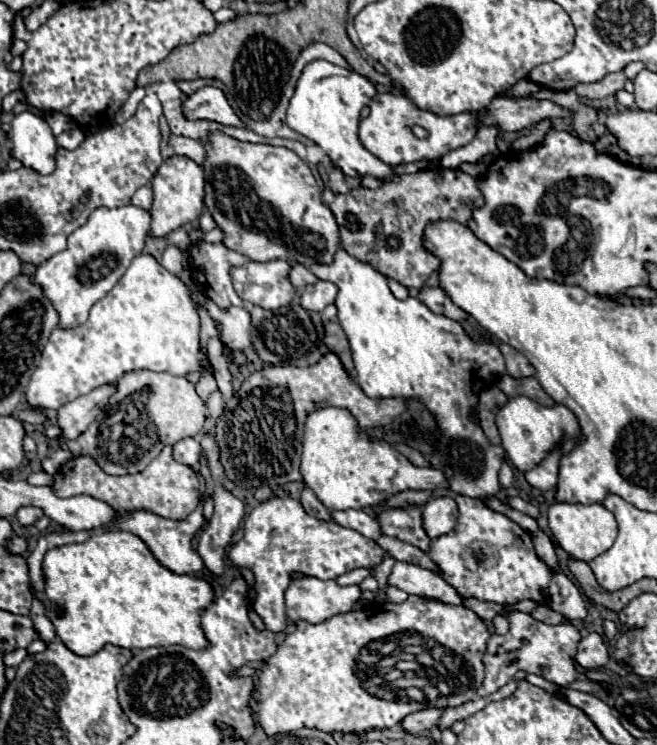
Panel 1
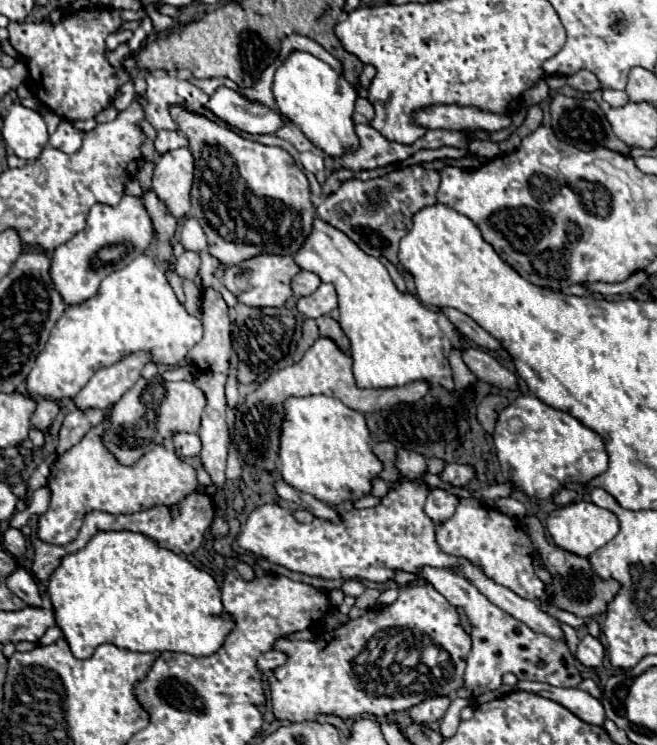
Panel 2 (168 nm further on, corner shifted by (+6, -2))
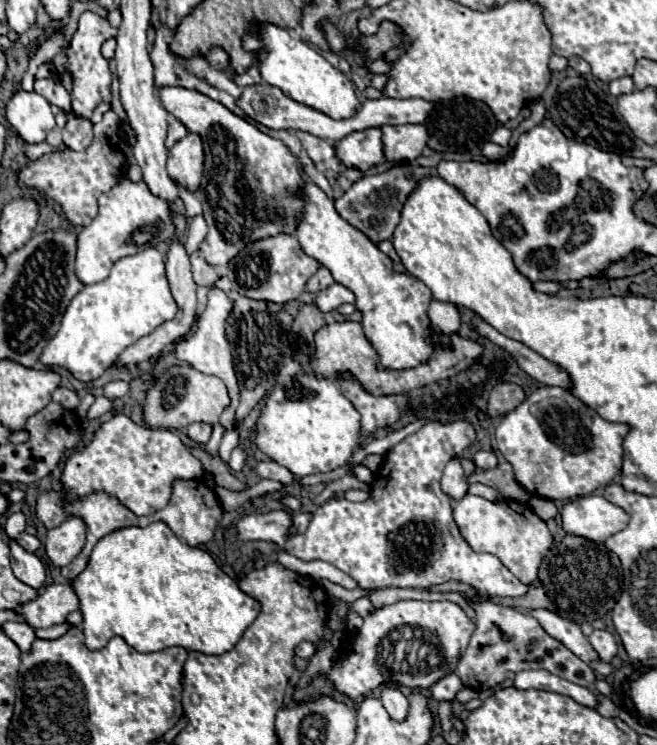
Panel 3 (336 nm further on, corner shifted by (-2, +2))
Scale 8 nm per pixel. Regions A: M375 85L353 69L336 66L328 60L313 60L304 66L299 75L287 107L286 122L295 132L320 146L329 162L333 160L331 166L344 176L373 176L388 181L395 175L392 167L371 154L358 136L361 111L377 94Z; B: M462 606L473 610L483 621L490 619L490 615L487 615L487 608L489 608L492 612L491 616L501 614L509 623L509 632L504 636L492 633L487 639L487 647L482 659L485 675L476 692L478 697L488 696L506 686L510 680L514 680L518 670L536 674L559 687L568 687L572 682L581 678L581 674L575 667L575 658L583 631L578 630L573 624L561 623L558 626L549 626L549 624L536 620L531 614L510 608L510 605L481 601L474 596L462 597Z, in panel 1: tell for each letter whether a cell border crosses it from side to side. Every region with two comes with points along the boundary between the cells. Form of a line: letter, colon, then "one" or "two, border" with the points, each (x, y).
A: one
B: one

